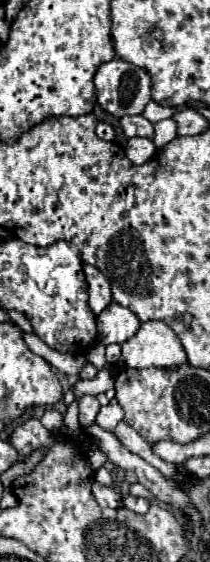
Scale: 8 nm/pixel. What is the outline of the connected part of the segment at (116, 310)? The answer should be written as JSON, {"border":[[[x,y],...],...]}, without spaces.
{"border":[[[116,302],[106,306],[98,316],[98,340],[108,344],[124,344],[128,338],[136,334],[140,328],[140,320],[136,314]]]}

